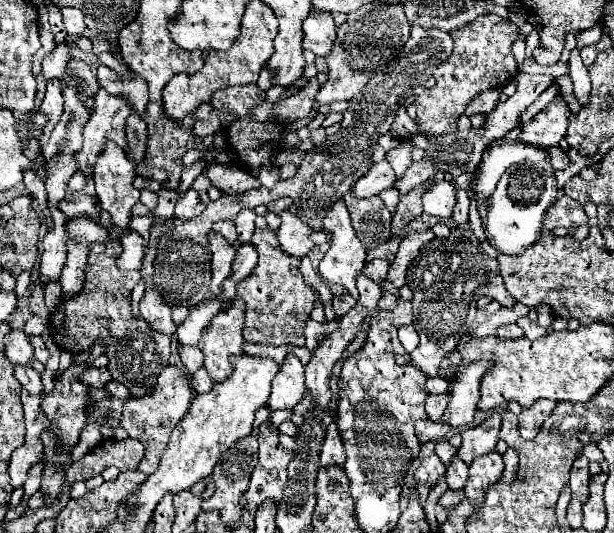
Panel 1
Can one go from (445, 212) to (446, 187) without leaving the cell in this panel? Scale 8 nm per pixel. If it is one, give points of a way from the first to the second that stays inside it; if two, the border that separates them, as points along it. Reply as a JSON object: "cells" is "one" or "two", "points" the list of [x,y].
{"cells":"one","points":[[443,210]]}

